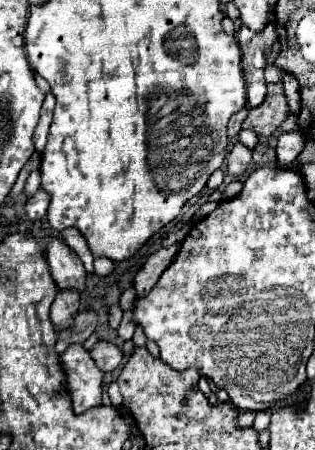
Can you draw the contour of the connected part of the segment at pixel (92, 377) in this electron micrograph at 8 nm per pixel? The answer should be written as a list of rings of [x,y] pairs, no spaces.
[[[72,344],[60,360],[66,372],[74,414],[102,406],[104,374],[96,368],[94,360],[90,360],[90,354],[82,348],[82,344]]]

